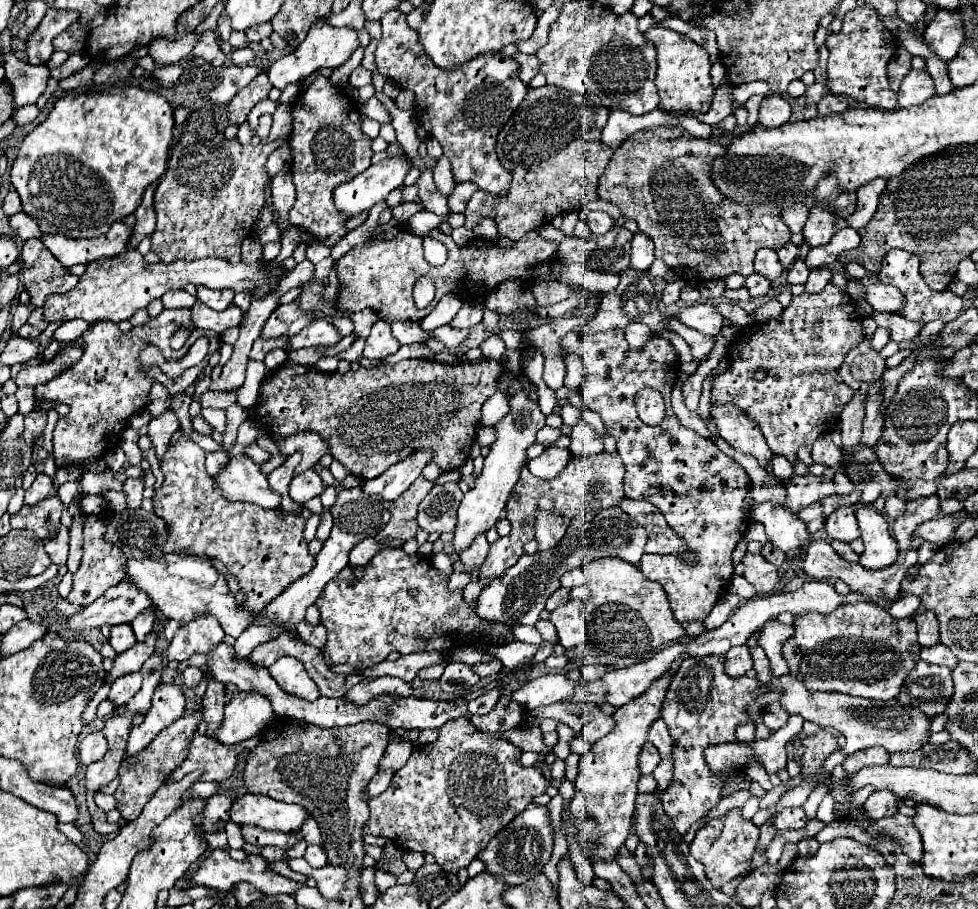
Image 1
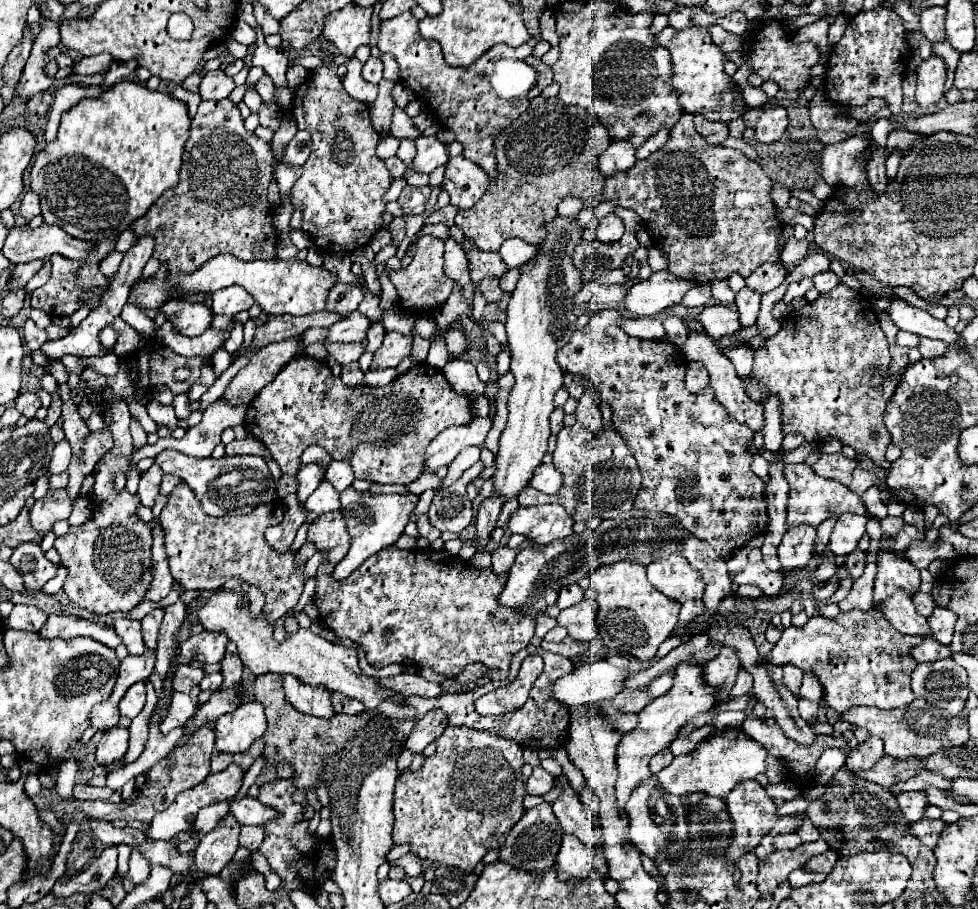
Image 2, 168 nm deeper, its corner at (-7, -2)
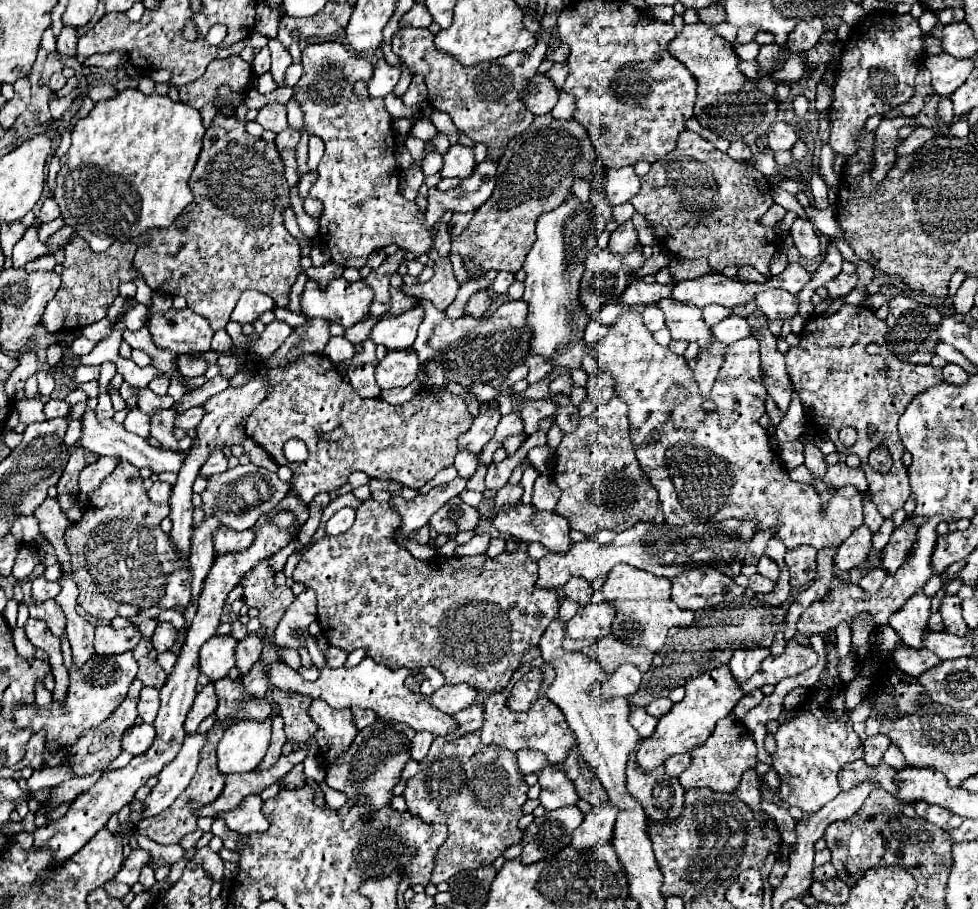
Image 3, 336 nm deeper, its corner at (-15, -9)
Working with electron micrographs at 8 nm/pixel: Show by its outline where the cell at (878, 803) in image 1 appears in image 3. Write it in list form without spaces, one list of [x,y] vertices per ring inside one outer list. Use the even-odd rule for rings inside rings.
[[[916,802],[914,810],[920,818],[924,818],[924,820],[928,820],[928,822],[932,822],[932,824],[944,828],[944,830],[948,828],[948,820],[950,820],[952,814],[946,808],[936,806],[936,804],[928,804],[928,802]]]

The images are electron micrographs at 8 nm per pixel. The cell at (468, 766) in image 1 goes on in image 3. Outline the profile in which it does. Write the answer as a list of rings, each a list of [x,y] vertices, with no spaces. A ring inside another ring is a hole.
[[[470,732],[458,738],[454,744],[446,742],[446,738],[434,738],[428,756],[420,762],[420,772],[408,780],[404,788],[404,800],[408,804],[408,812],[420,818],[426,824],[446,824],[448,838],[444,846],[436,852],[436,866],[432,870],[432,884],[440,884],[454,876],[460,870],[470,870],[478,866],[492,864],[502,852],[520,842],[522,832],[518,828],[518,820],[522,818],[522,806],[526,802],[528,784],[524,782],[524,774],[518,768],[516,754],[512,750],[500,750],[500,746],[484,746],[480,742],[480,732]],[[460,792],[468,792],[470,800],[460,800]]]

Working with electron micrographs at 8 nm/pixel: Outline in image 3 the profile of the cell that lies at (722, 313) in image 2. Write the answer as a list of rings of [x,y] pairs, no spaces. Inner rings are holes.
[[[732,314],[732,316],[724,318],[722,322],[718,322],[716,326],[712,326],[712,334],[714,334],[716,340],[724,342],[726,346],[730,346],[730,344],[750,336],[750,328],[748,328],[746,318]]]

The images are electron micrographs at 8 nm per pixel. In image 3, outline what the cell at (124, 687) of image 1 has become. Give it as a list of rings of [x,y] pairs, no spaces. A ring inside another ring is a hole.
[[[144,686],[138,702],[138,714],[146,724],[152,724],[158,714],[158,690]]]

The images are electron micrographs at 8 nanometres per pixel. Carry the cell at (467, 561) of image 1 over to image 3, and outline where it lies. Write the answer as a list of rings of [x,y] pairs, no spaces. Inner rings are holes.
[[[506,484],[504,488],[498,490],[494,498],[494,508],[502,508],[504,504],[516,504],[522,498],[522,486],[510,486]]]

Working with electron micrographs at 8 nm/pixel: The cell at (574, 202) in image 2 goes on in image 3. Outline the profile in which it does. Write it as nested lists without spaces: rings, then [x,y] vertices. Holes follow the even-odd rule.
[[[576,180],[574,188],[572,188],[572,194],[582,202],[582,204],[588,204],[590,202],[590,184],[586,180]]]

